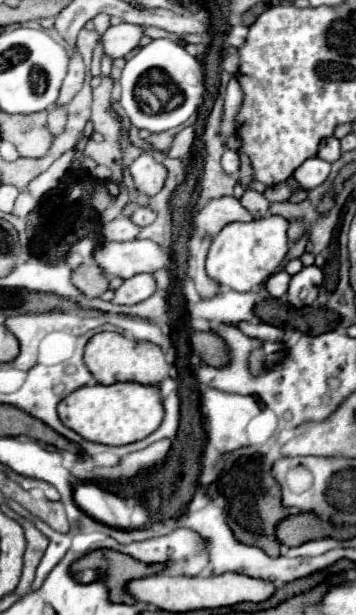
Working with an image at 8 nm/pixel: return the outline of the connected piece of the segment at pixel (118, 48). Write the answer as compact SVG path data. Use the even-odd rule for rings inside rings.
M129 23L111 25L101 37L103 53L111 59L127 57L133 49L139 47L141 37L143 37L143 27L139 25L129 25Z

